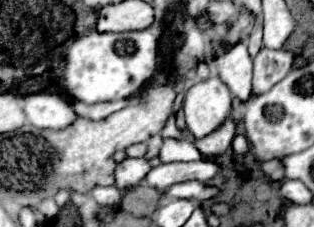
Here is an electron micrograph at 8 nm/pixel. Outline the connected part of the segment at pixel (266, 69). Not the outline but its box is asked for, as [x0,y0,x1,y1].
[253,49,293,95]

